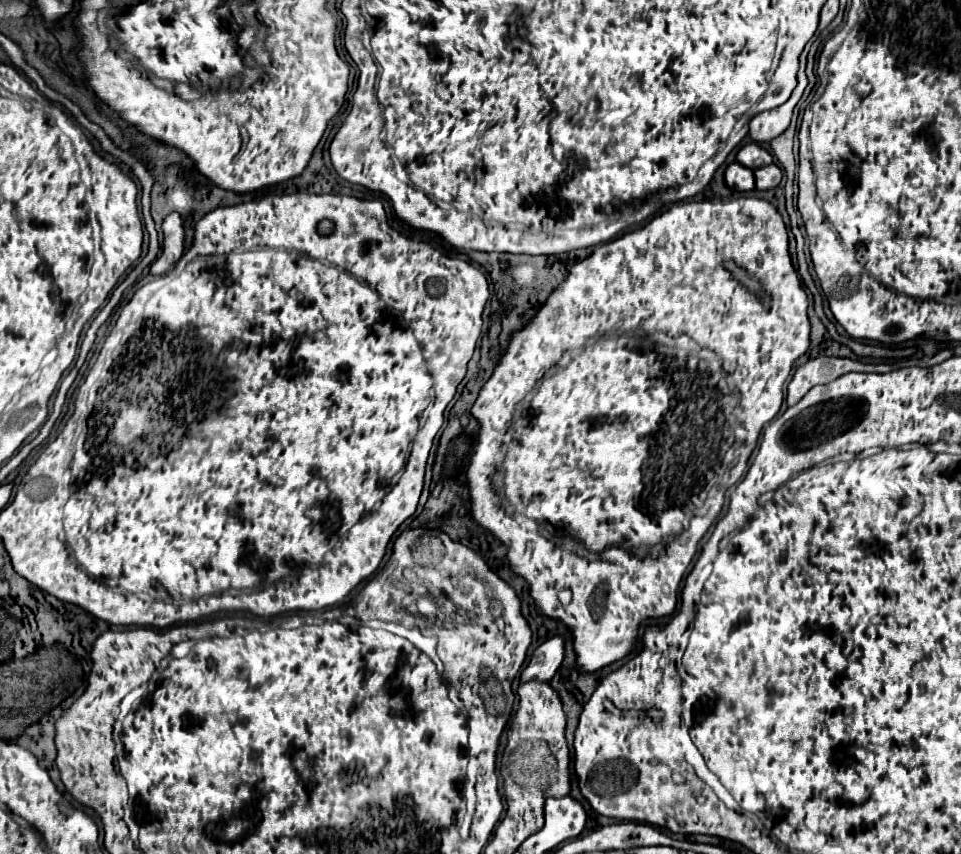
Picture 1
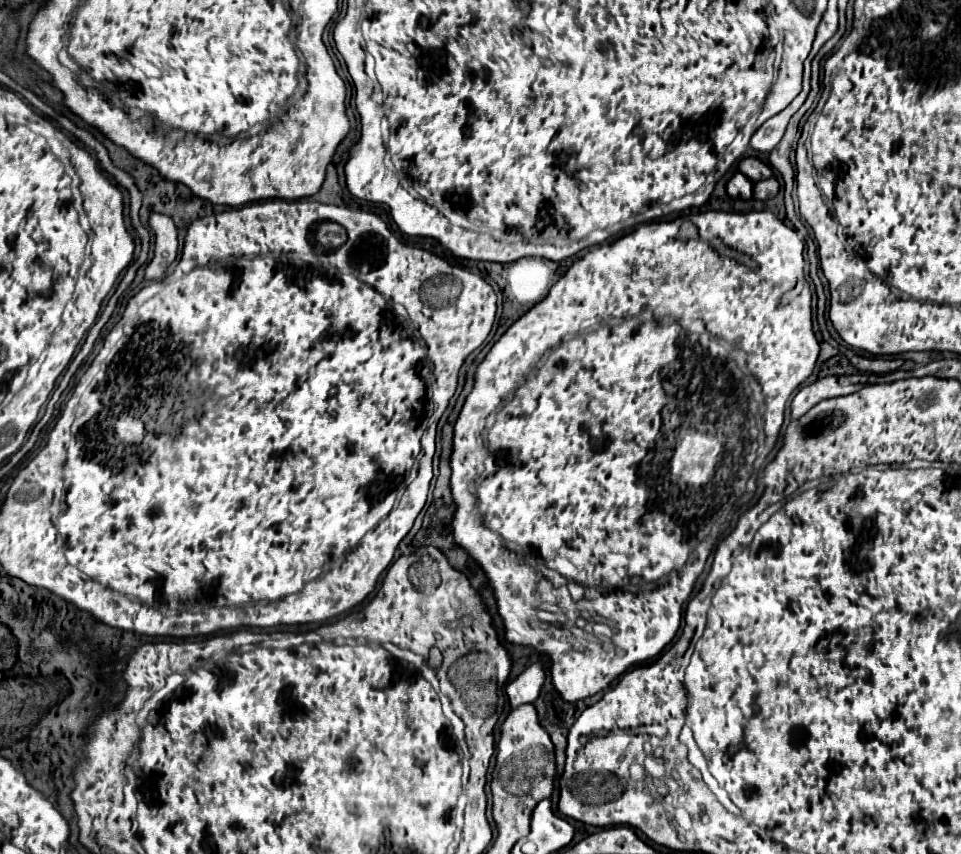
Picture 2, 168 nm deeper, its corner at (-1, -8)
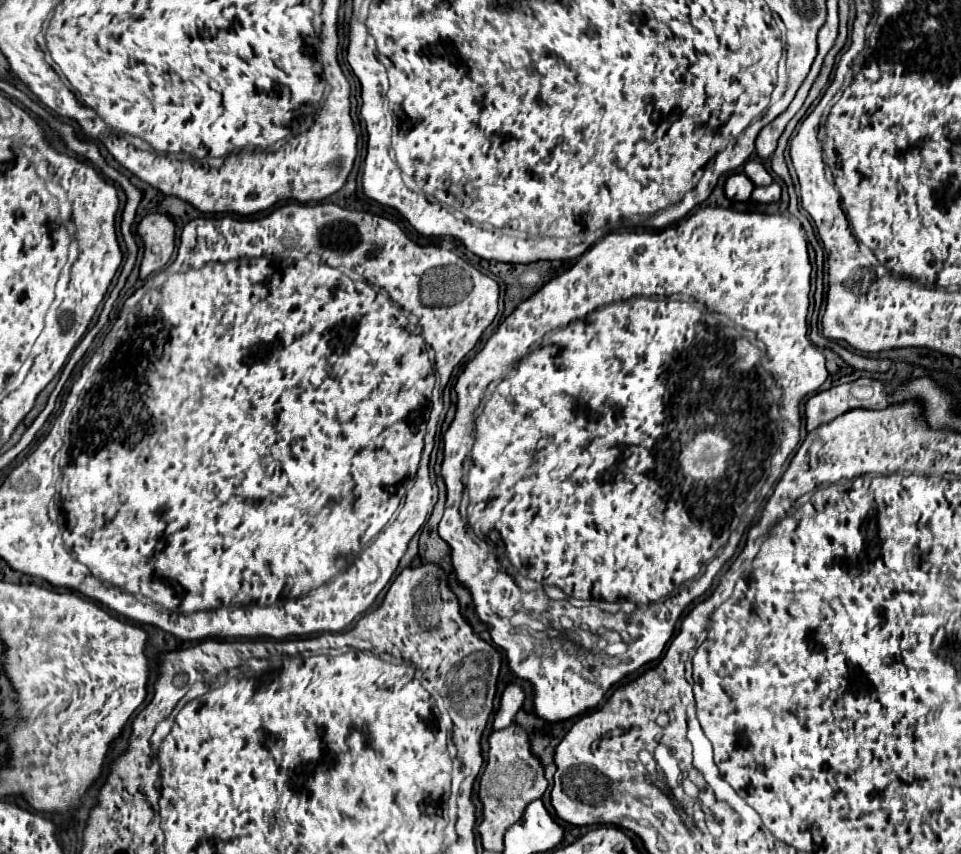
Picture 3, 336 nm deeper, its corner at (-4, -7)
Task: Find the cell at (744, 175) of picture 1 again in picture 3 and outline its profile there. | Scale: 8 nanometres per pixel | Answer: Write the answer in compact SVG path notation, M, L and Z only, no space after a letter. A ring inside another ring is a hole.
M735 173L725 181L725 195L731 201L747 201L751 197L753 183L745 177L745 173Z

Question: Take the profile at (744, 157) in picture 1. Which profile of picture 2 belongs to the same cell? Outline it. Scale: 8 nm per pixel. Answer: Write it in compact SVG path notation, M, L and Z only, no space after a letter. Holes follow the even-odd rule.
M750 156L750 158L742 158L738 162L738 170L748 176L752 182L758 182L758 180L764 180L764 178L770 178L772 176L772 168L768 164L764 164L762 160Z

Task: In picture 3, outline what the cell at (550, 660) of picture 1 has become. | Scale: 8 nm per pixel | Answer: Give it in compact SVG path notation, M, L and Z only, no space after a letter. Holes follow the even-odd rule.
M509 685L503 695L501 695L501 701L499 701L499 709L495 713L495 719L493 719L493 731L497 729L503 729L507 725L513 723L513 717L515 713L521 709L525 701L525 693L519 685Z

